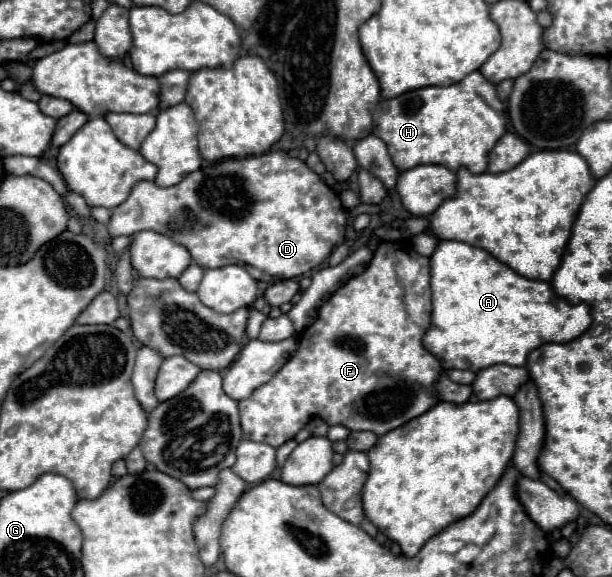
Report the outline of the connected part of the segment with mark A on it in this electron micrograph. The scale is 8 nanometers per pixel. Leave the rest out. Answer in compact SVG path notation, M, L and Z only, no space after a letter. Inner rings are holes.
M440 241L436 251L430 257L432 267L432 323L424 333L424 347L436 355L444 371L450 369L468 369L480 371L498 363L506 365L524 365L532 349L544 343L568 343L580 337L592 323L588 305L572 305L560 299L550 283L534 281L518 275L508 265L494 259L484 249L472 247L462 241Z

